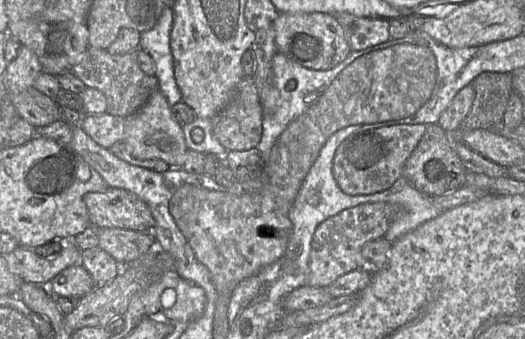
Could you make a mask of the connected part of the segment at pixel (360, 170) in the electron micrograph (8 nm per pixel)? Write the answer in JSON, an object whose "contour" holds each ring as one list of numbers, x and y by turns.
{"contour":[[402,124,352,134,337,148,332,172,348,195,368,195,390,188,401,176,405,162,426,131,425,124]]}

